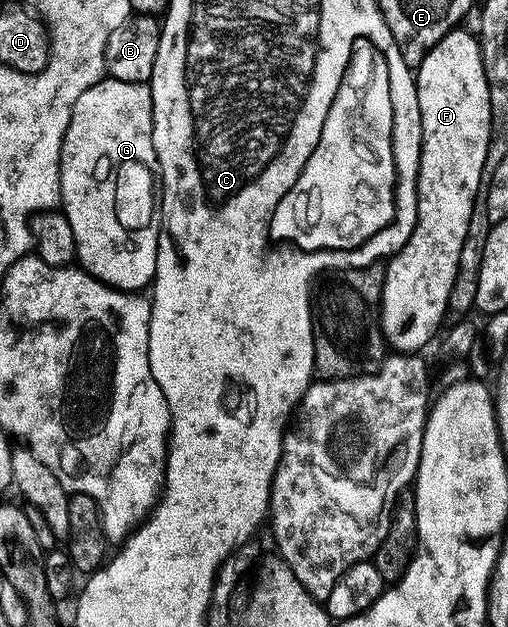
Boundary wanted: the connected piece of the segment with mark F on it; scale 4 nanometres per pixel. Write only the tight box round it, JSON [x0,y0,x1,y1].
[380,26,492,353]

